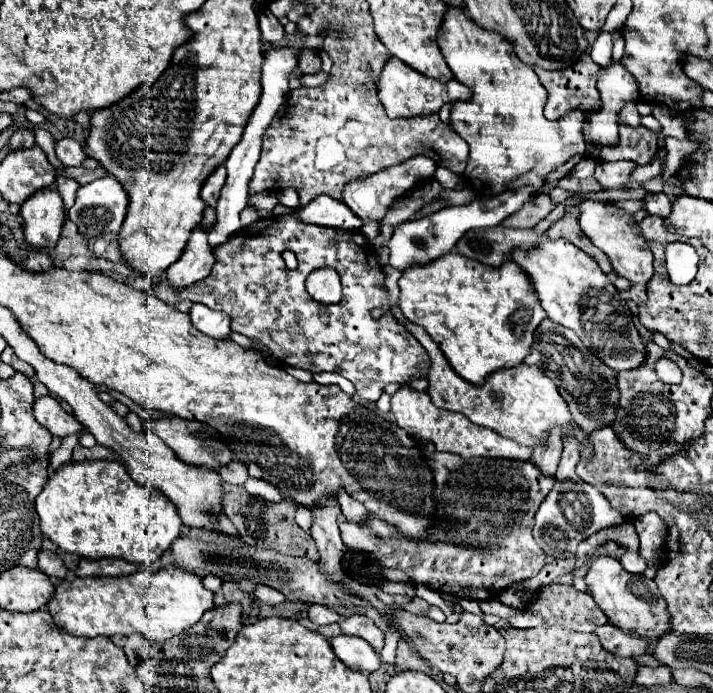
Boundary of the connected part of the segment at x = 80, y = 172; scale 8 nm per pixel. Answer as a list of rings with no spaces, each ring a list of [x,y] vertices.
[[[65,167],[65,171],[57,171],[57,175],[71,177],[71,179],[75,179],[77,183],[85,185],[85,183],[89,183],[89,181],[93,181],[93,179],[105,177],[105,175],[107,175],[107,169],[99,167],[99,169],[95,169],[95,171],[89,171],[89,169],[85,169],[85,167],[71,167],[71,169]]]

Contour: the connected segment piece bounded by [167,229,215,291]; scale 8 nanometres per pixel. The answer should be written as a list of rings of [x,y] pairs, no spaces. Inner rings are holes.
[[[195,229],[187,247],[183,249],[179,261],[175,261],[167,269],[167,281],[171,283],[173,291],[181,291],[211,273],[215,257],[211,247],[207,245],[207,233],[203,229]]]

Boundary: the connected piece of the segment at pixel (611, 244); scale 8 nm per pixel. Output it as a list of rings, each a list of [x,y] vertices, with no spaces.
[[[585,201],[579,205],[579,223],[581,231],[593,241],[595,247],[599,247],[611,261],[613,271],[619,277],[625,277],[629,283],[641,283],[647,285],[653,277],[653,253],[649,251],[639,225],[633,221],[633,217],[627,211],[621,211],[613,207],[611,203],[601,201]]]

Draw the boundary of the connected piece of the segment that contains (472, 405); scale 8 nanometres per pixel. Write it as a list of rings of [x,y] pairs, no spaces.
[[[407,321],[407,329],[425,347],[425,351],[431,357],[427,393],[431,395],[431,401],[435,407],[463,413],[471,423],[489,427],[495,433],[499,433],[507,439],[513,439],[525,447],[535,447],[535,445],[545,443],[551,429],[561,427],[563,437],[571,435],[583,445],[583,449],[581,449],[583,459],[593,457],[593,445],[589,441],[589,435],[585,435],[573,423],[573,417],[569,413],[565,399],[559,395],[557,387],[551,383],[551,379],[539,367],[529,367],[529,365],[521,363],[513,369],[501,369],[501,371],[495,371],[493,375],[489,375],[485,385],[475,387],[475,385],[463,381],[459,375],[455,375],[455,371],[449,367],[447,359],[441,355],[439,347],[429,339],[429,335],[425,335],[425,331],[421,331],[421,327]]]

